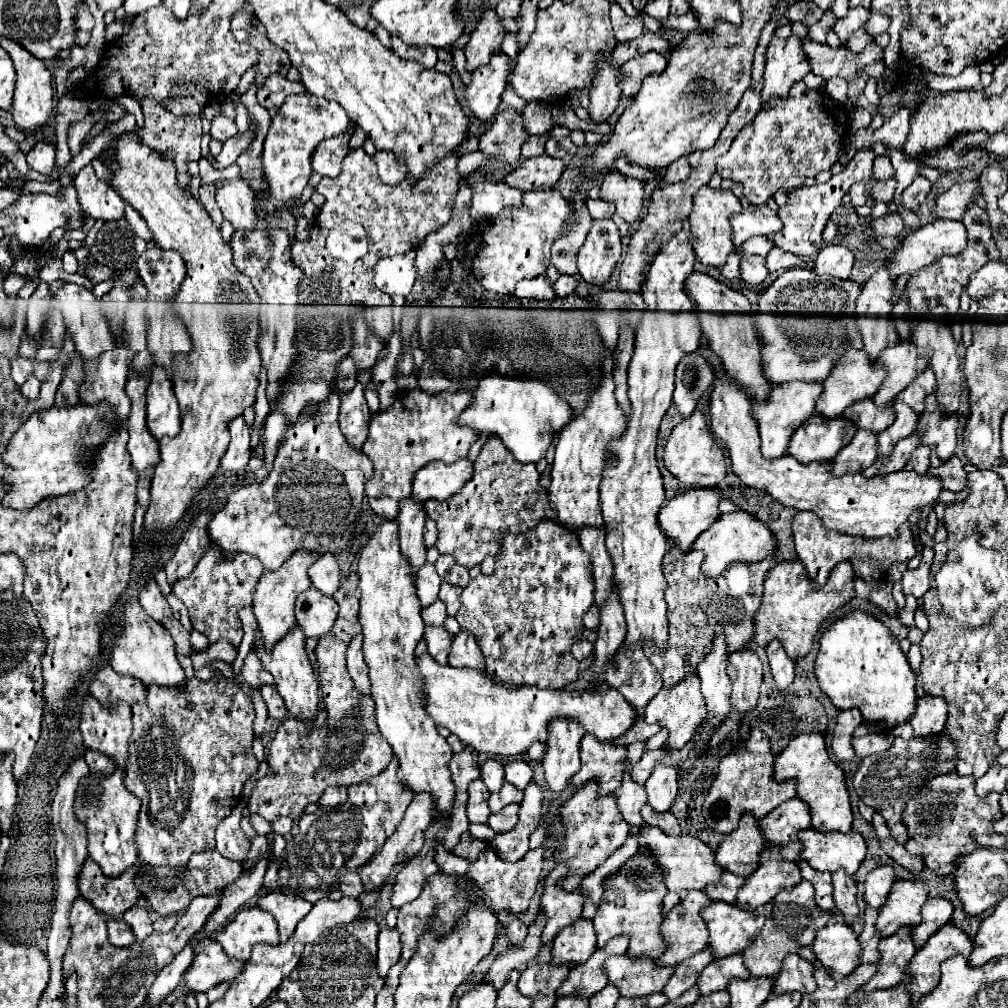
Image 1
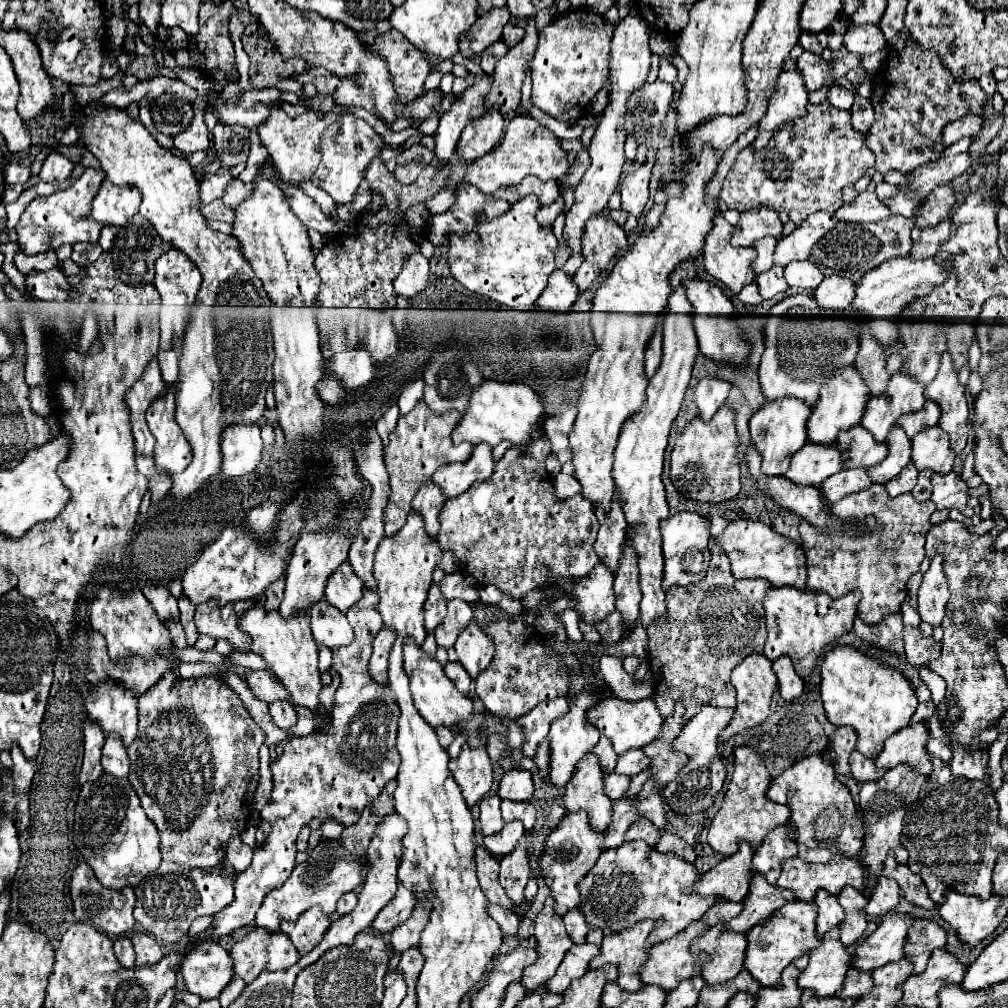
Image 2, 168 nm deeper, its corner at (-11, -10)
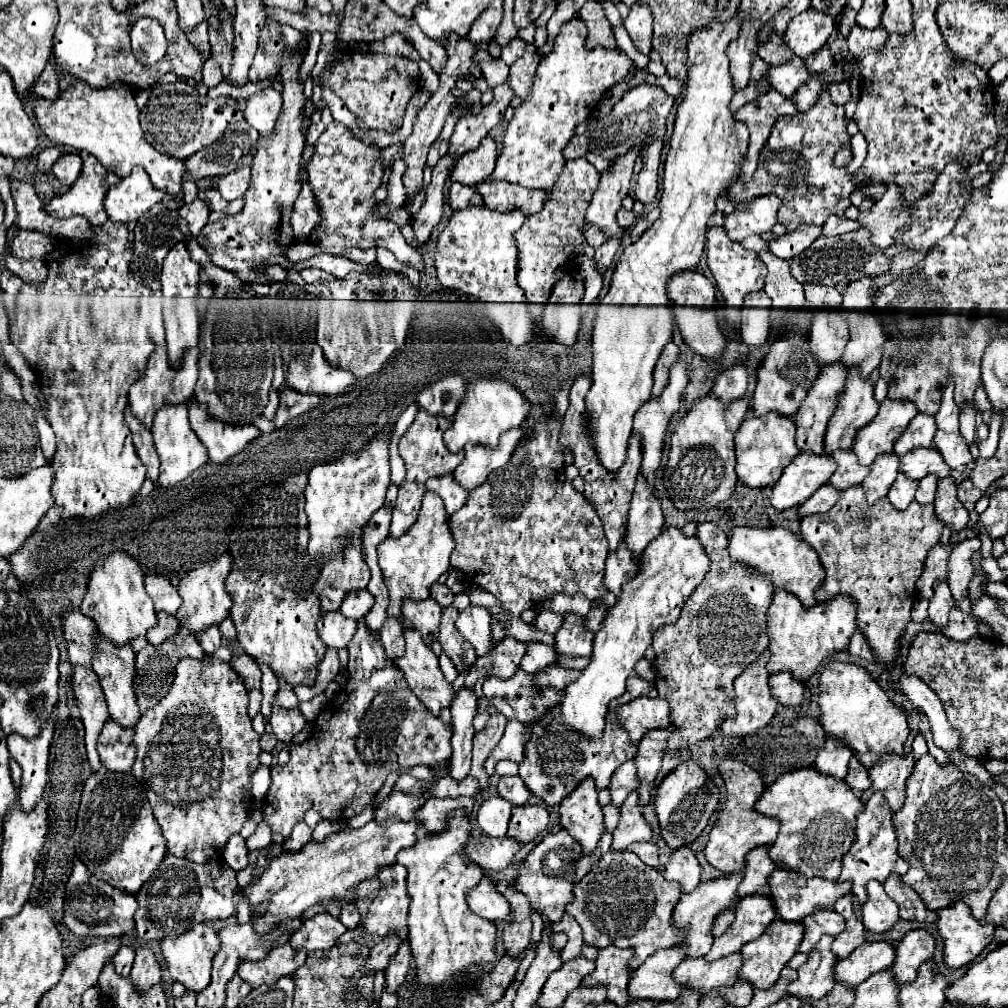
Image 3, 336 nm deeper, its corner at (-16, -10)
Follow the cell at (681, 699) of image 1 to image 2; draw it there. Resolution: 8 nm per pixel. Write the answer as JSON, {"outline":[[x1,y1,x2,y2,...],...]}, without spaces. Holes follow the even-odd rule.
{"outline":[[677,702,675,714,665,718,661,734,643,748,643,752,651,758,651,768,653,768,653,778,659,786,665,786,667,782,675,780,677,774,681,772,681,768,687,764,689,756,675,752,673,750,673,742,675,738,681,734,683,726,685,726,685,706,683,702]]}

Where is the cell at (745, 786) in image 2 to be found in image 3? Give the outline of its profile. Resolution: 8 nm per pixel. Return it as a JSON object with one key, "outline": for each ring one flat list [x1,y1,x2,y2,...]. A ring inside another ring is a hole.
{"outline":[[728,758,718,766,718,770,726,784,726,802,718,814,714,828,710,830,710,840,706,844,704,854,706,854,706,860,710,866,718,868,724,874,734,874,734,872,740,872,740,868,744,868,744,856,752,848,774,844,780,824,776,818,762,816,754,810,756,800,764,792,764,784,762,784,762,778,750,766]]}

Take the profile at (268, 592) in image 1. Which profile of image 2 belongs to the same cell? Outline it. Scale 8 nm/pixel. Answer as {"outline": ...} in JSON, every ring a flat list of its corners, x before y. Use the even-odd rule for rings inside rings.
{"outline":[[303,532,299,544,295,546,295,552,291,554,291,564,287,566,287,584,285,584,285,596,283,602,279,606,279,614,281,618,289,620,297,614,307,614,309,608,323,600,323,590,325,590,325,582,327,576,331,572,335,572,335,568,339,568,339,564,343,564,347,560,347,552,349,552,351,540,349,536,341,534,341,532]]}

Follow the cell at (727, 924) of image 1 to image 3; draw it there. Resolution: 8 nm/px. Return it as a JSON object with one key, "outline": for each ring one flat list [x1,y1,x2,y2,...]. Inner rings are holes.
{"outline":[[732,954,714,962,706,962,704,958,684,960,672,972,672,976,684,988,708,994,714,988,732,986,738,980,738,972,740,972,740,954]]}

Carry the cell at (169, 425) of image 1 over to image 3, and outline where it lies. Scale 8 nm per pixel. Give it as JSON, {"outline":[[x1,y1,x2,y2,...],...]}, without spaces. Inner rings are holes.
{"outline":[[168,404,168,406,160,408,154,416,154,424,152,424,150,432,152,432,154,446,156,446,156,452,160,458,160,476,158,476,160,488,176,486,186,476,190,476,196,468,200,468,202,464,208,462,208,452,206,452,204,444,200,444,198,436,192,432,192,428,188,424,186,404,176,404,176,406]]}

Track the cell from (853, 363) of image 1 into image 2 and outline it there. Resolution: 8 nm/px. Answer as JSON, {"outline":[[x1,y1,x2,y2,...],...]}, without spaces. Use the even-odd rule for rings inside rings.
{"outline":[[855,366,843,368,831,380,827,380,827,384,823,384,823,392,819,394,819,400,813,404,815,412,807,422,807,440,815,440,819,444,833,444,841,430,861,422,869,400,867,396,869,396,869,386,865,384,859,370]]}

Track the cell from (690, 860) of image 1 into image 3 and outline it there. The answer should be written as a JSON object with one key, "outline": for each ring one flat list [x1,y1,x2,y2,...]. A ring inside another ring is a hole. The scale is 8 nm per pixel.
{"outline":[[604,852,600,862,576,884,574,900,566,912,580,924,584,944,606,948,614,944,618,948,632,948,634,958,628,962,630,970,636,970,648,956,660,948,672,948,684,936,672,928,674,904,680,898,680,888,664,880,664,876,646,866,632,852]]}

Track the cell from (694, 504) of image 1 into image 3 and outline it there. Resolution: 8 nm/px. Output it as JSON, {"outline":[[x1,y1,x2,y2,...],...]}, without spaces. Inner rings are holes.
{"outline":[[666,528,642,552,642,568,636,578,622,586,618,602,608,608,600,630,594,636,594,650,590,664,582,670,580,678,566,688,560,704,562,720,568,728,578,730,582,736,600,738,608,702,626,690,628,676,634,674,634,664,644,656,652,644,654,632,670,622,676,622,684,602,708,572,708,556,700,542,684,536,678,528]]}

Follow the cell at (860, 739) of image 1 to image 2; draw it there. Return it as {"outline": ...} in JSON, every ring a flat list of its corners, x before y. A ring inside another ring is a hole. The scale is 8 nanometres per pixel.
{"outline":[[853,752,851,754,851,776,859,782,867,782,867,780,877,780,879,774,885,774,887,770,877,768,873,758,863,756,861,752]]}

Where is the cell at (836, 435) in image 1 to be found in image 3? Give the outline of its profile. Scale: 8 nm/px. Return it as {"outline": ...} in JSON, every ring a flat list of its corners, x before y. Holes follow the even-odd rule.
{"outline":[[806,452,798,454,772,486,770,504,780,512,800,506,828,482,828,476,832,476,834,470,836,462,832,462,832,456,812,456]]}

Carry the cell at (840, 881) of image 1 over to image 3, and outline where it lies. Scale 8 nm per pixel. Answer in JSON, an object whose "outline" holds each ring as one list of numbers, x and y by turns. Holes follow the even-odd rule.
{"outline":[[854,900,844,912,844,920,846,920,846,930,834,938,832,942,832,952,836,954,838,960,850,956,860,944,864,944,864,926,860,924,860,904]]}

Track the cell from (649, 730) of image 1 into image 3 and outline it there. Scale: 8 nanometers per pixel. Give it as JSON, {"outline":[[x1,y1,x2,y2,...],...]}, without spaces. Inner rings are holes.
{"outline":[[628,760,626,764,622,764,620,768,616,768,616,772,610,778,610,796,612,796,612,806,620,806,626,796,636,790,636,768,634,768,634,760]]}

